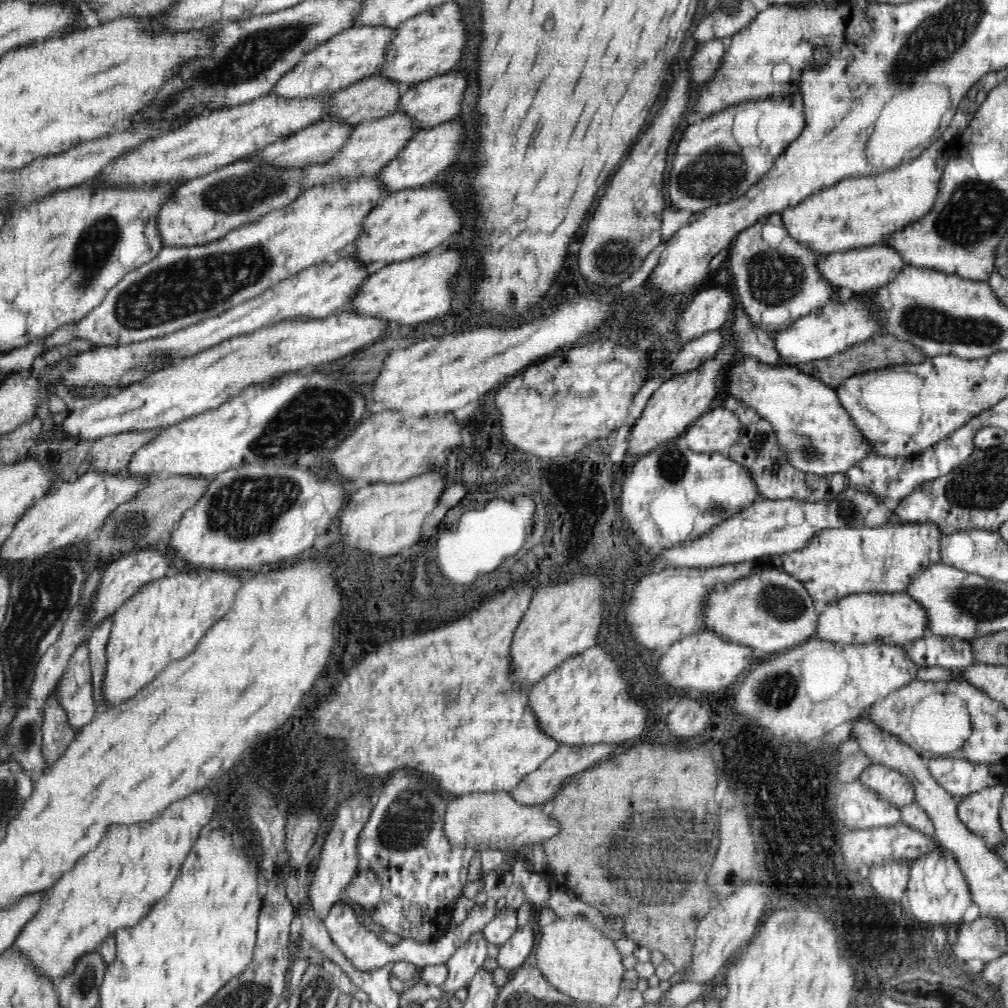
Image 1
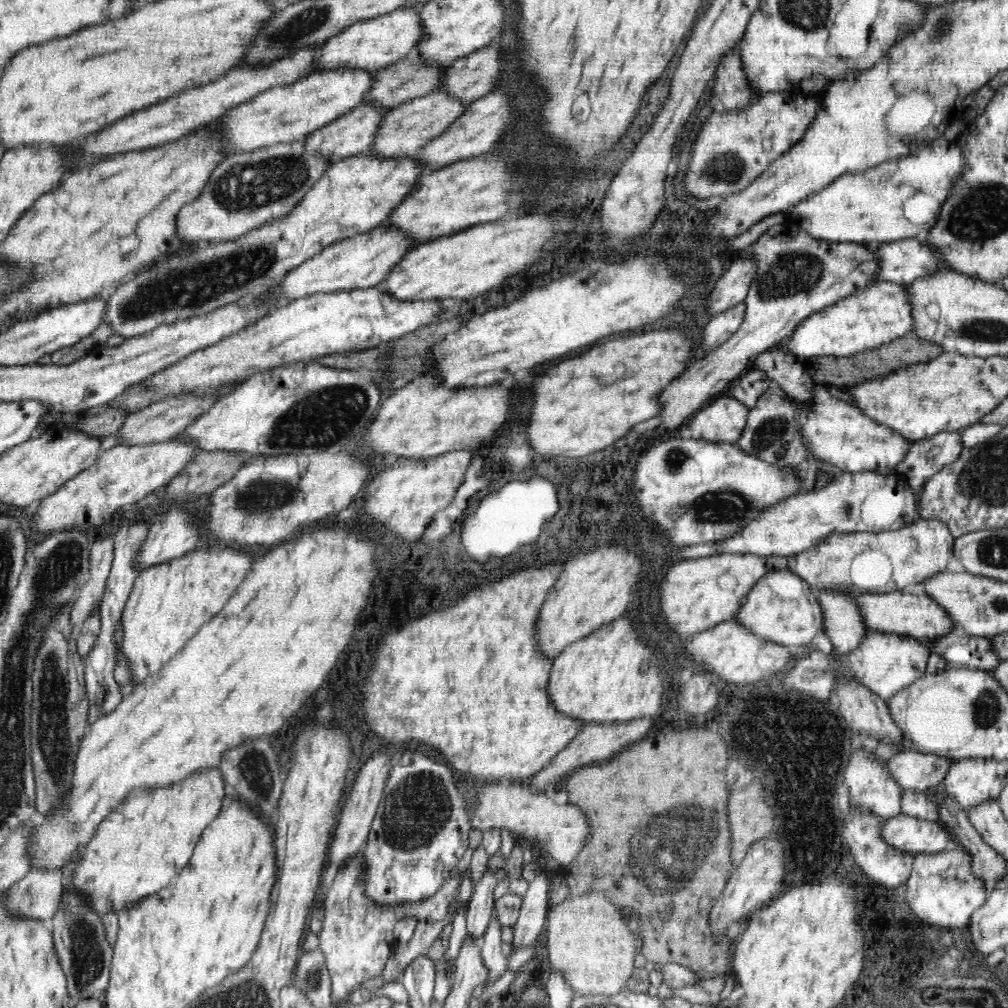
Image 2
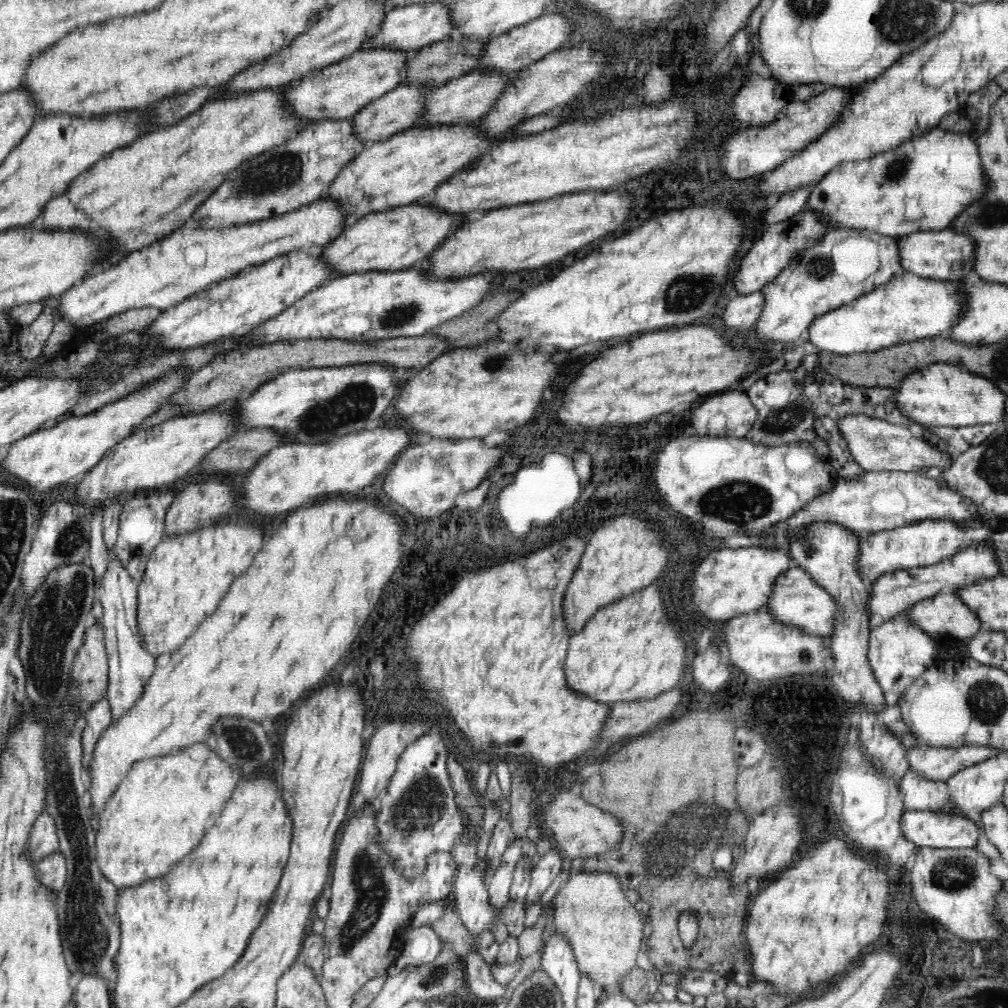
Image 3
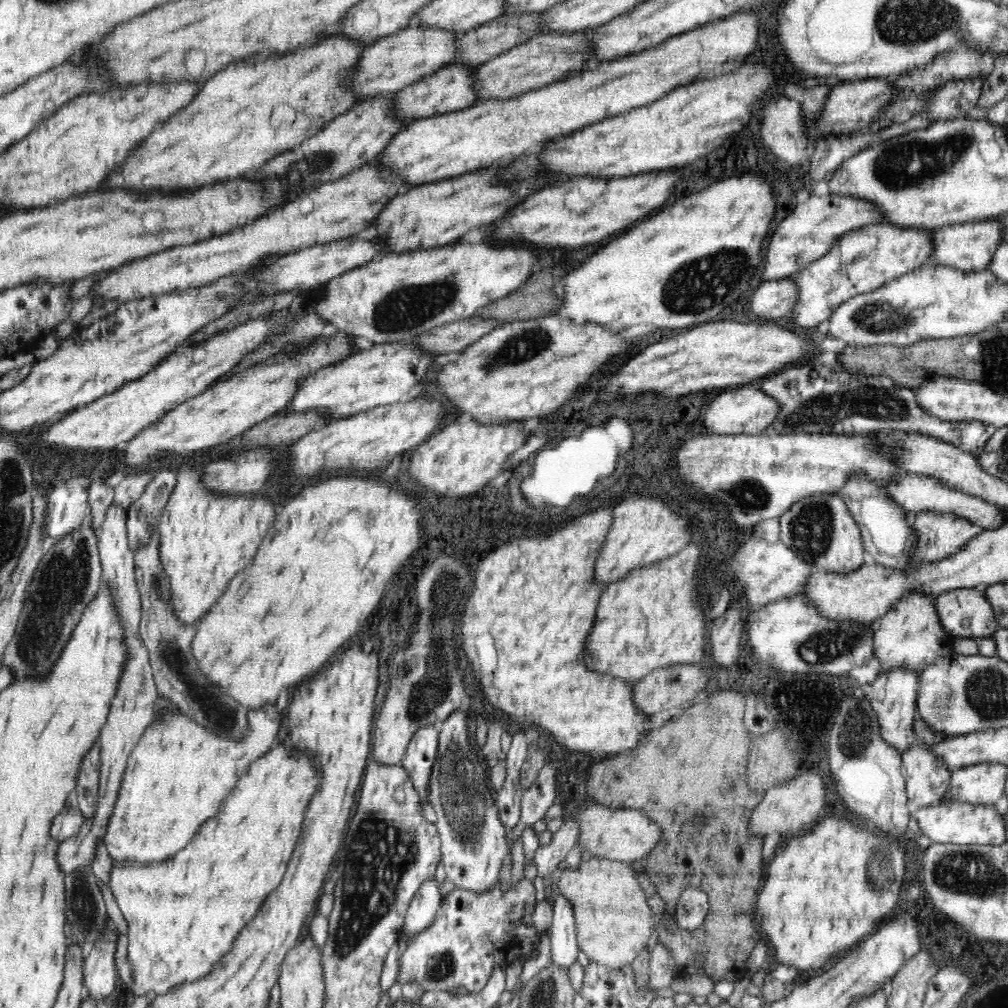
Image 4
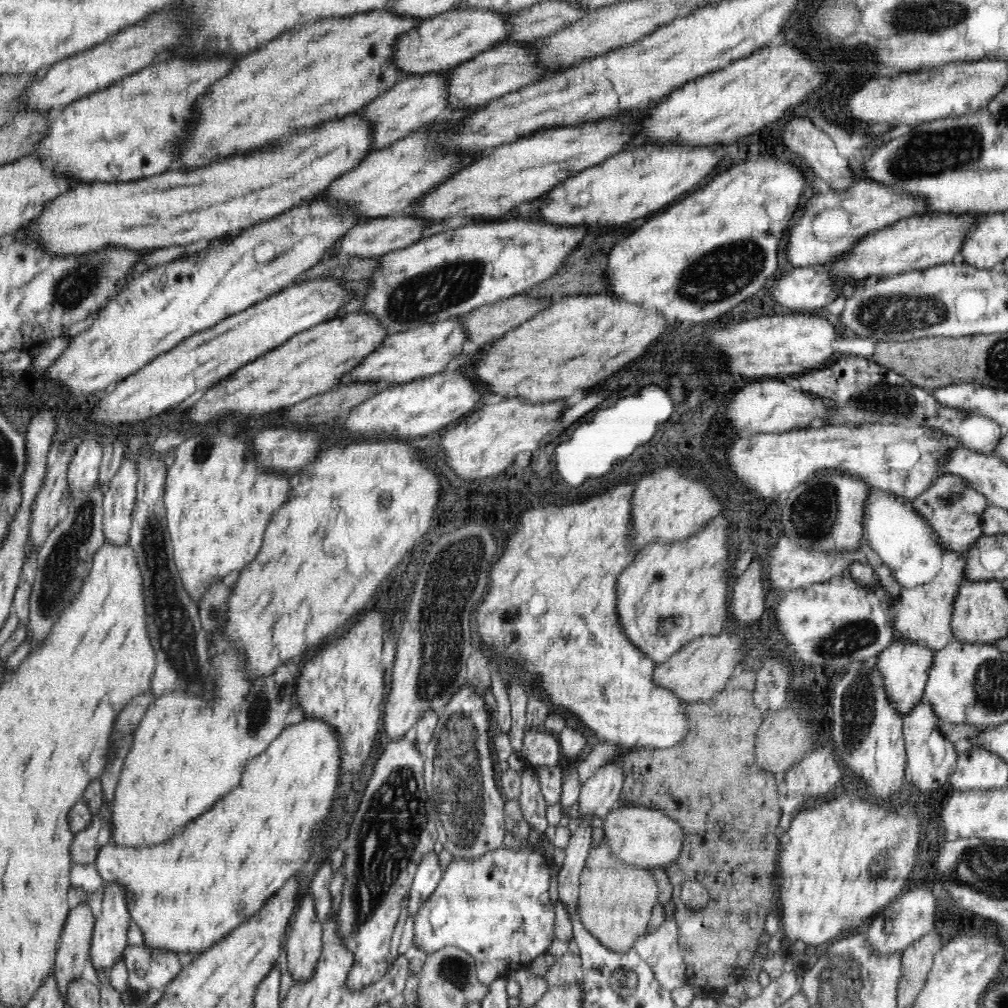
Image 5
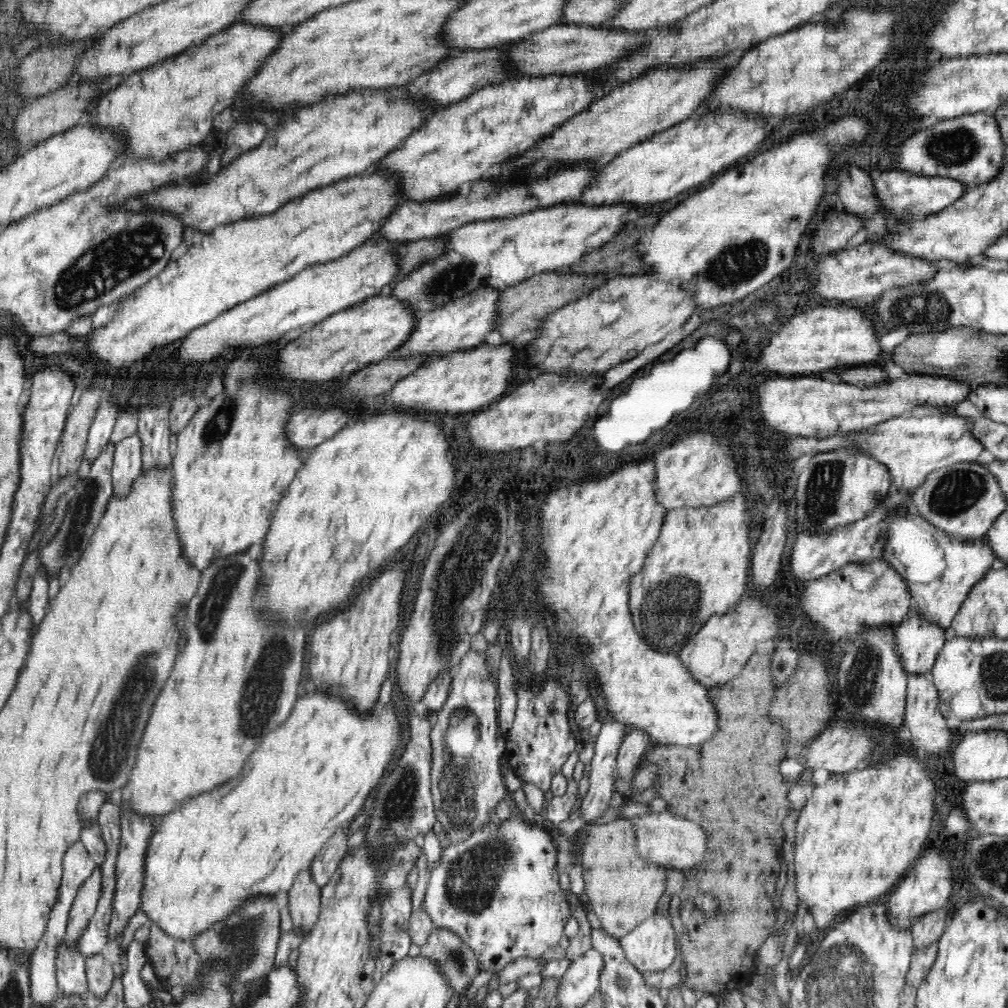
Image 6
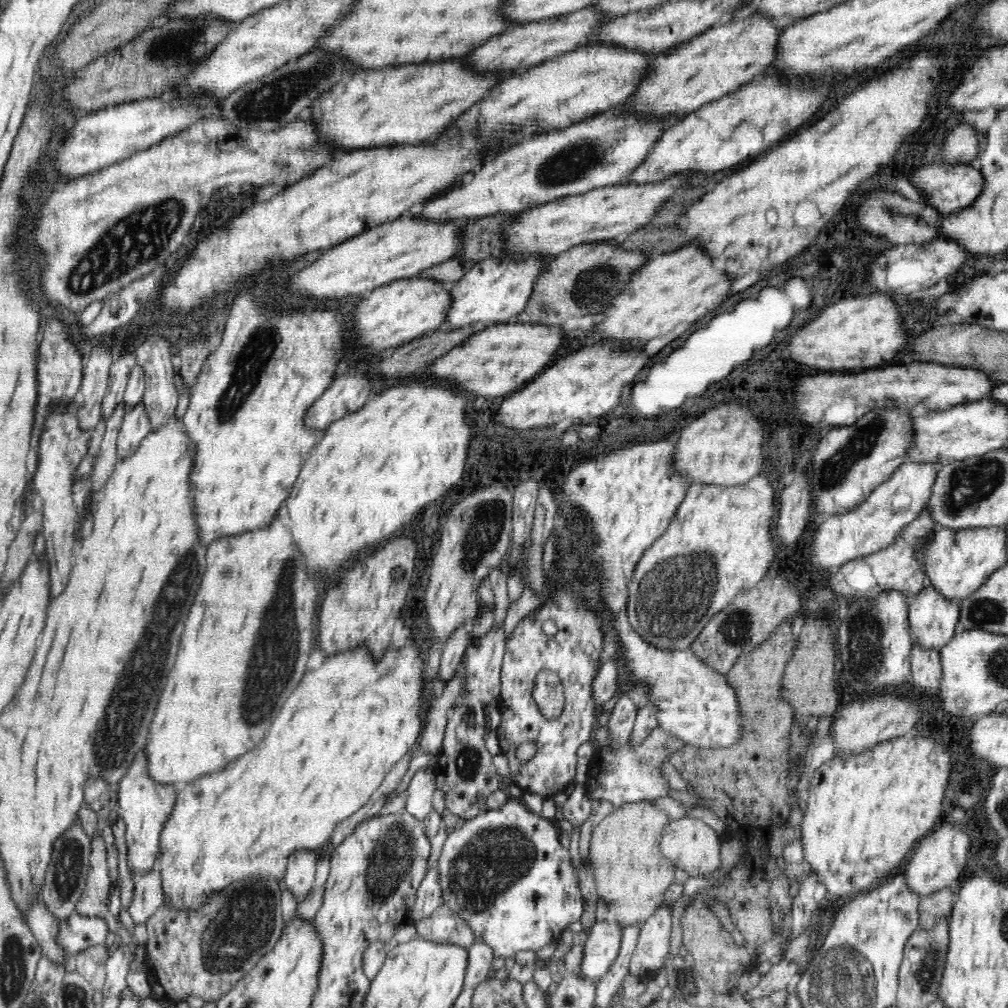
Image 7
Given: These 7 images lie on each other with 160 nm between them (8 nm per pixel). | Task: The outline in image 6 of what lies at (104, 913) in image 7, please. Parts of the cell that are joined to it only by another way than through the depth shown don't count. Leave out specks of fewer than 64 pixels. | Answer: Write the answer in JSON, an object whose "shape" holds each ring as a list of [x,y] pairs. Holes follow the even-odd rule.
{"shape":[[[95,866],[92,874],[79,888],[78,894],[68,912],[68,922],[64,942],[68,947],[77,948],[77,938],[82,934],[85,926],[90,922],[97,909],[97,902],[101,895],[101,867]]]}

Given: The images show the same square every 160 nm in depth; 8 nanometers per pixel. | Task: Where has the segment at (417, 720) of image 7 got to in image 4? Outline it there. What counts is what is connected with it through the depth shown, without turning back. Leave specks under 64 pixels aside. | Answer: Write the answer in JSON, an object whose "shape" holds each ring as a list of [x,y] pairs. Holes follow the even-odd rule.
{"shape":[[[277,742],[271,747],[270,752],[267,752],[262,758],[256,759],[256,762],[250,766],[248,774],[240,777],[233,792],[228,794],[222,801],[218,814],[202,824],[201,829],[198,829],[198,832],[184,849],[168,860],[146,865],[144,868],[129,868],[129,866],[120,866],[120,868],[113,866],[111,868],[109,887],[127,922],[126,950],[127,962],[129,962],[130,972],[132,972],[132,994],[142,996],[142,994],[150,992],[150,990],[154,990],[156,994],[166,994],[172,992],[174,988],[180,988],[182,984],[188,984],[196,981],[197,978],[205,977],[206,974],[216,968],[216,964],[233,948],[233,942],[236,941],[237,934],[246,926],[247,921],[256,916],[266,897],[280,886],[294,852],[295,843],[298,842],[299,831],[302,830],[303,812],[306,810],[311,795],[317,789],[318,781],[319,776],[317,776],[317,768],[315,768],[314,764],[306,760],[295,760],[290,748],[287,748],[283,743]]]}

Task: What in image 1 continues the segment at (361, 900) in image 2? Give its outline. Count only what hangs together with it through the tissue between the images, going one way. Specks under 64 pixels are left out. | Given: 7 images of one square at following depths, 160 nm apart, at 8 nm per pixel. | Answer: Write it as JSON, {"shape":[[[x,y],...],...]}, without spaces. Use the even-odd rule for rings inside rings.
{"shape":[[[488,897],[484,904],[474,906],[468,913],[467,919],[462,924],[459,924],[454,931],[444,934],[443,940],[438,940],[434,944],[423,945],[414,939],[402,939],[397,945],[388,945],[382,941],[374,931],[365,927],[358,921],[358,916],[352,909],[351,902],[346,898],[339,900],[338,904],[334,905],[326,917],[325,927],[329,932],[331,941],[337,946],[337,949],[343,953],[346,960],[349,960],[356,970],[362,972],[370,972],[374,969],[382,968],[386,965],[392,965],[394,962],[416,962],[416,968],[425,967],[433,964],[446,963],[452,955],[464,944],[468,937],[474,932],[482,931],[483,928],[494,918],[496,914],[496,901]]]}

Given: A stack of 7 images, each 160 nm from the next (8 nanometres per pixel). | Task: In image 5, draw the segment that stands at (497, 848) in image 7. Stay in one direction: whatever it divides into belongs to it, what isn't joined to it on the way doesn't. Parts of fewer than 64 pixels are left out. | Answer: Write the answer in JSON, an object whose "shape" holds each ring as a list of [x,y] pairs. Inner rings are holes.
{"shape":[[[521,842],[522,845],[518,848],[509,848],[506,845],[502,845],[498,850],[490,851],[477,858],[458,858],[458,860],[452,859],[448,864],[447,870],[442,873],[440,882],[437,889],[432,892],[428,897],[428,900],[420,907],[420,910],[415,914],[414,922],[414,935],[412,945],[414,947],[420,947],[420,949],[426,952],[426,956],[430,956],[440,950],[448,947],[456,949],[462,949],[466,951],[470,956],[474,957],[476,970],[478,973],[478,981],[484,984],[486,987],[494,982],[501,976],[505,976],[510,972],[516,971],[520,968],[527,967],[534,958],[538,958],[540,954],[544,955],[552,940],[554,940],[554,905],[550,901],[550,894],[548,888],[550,888],[550,878],[552,876],[552,866],[546,864],[546,857],[538,851],[538,849],[532,848],[532,846],[526,842]]]}

